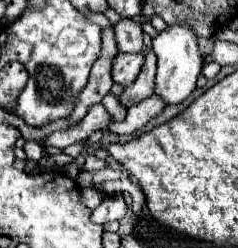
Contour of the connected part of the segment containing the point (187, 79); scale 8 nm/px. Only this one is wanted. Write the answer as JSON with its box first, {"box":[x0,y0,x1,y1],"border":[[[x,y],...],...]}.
{"box":[152,24,202,106],"border":[[[172,24],[152,40],[152,50],[158,56],[158,72],[154,78],[154,94],[164,100],[166,106],[184,102],[196,88],[196,80],[202,72],[202,54],[198,50],[198,36],[188,24]]]}

